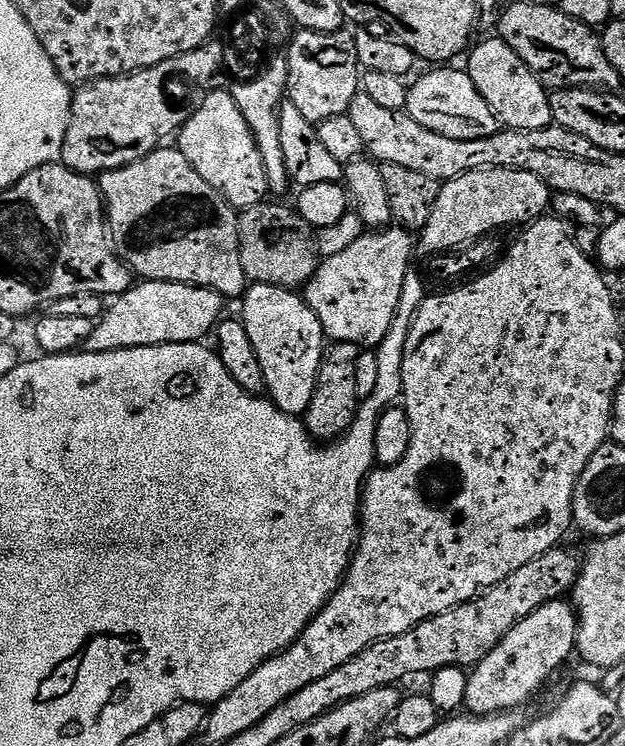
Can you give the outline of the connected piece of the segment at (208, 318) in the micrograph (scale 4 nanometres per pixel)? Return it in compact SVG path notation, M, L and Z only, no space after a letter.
M136 282L107 305L104 315L93 323L90 338L86 338L82 348L85 352L113 352L159 344L195 344L220 323L225 315L224 304L225 297L195 284Z

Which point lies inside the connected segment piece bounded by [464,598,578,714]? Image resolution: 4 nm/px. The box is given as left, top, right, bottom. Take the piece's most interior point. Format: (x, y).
(540, 644)

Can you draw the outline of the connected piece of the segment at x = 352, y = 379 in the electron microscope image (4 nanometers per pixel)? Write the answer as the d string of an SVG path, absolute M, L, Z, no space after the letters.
M332 342L324 349L324 357L318 370L318 382L314 390L314 398L310 402L307 412L302 419L309 436L316 442L331 442L339 440L347 432L352 423L356 421L356 410L362 403L362 397L358 394L358 366L357 358L360 357L361 348L350 342Z

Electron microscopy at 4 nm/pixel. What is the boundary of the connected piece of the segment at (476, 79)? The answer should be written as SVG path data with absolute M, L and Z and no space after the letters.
M493 38L478 44L467 53L466 71L470 82L478 86L478 94L486 98L486 106L494 110L496 119L501 125L504 128L527 132L553 127L550 92L538 78L538 74L534 74L534 70L530 70L530 66L526 66L526 62L522 62L522 58L514 54L514 50L510 50L506 41Z

